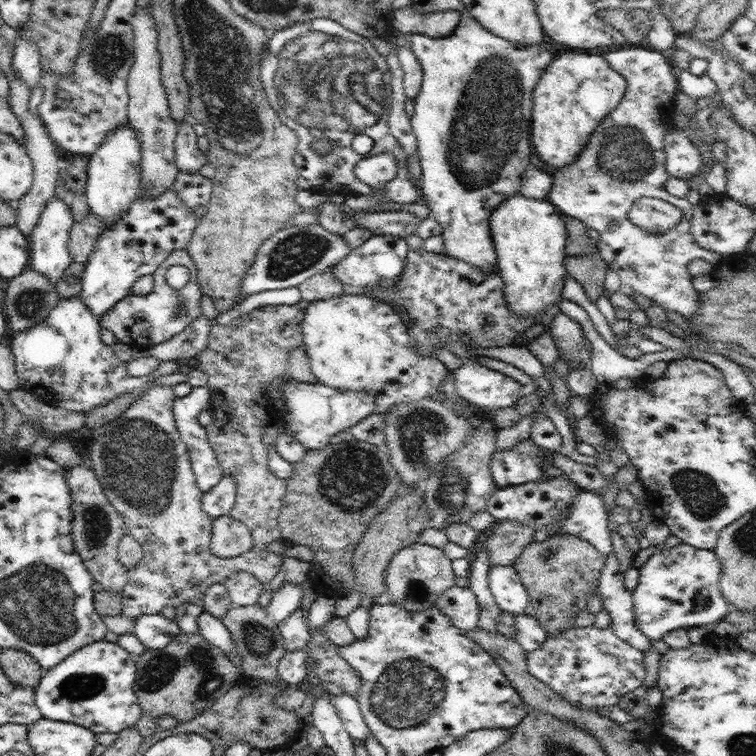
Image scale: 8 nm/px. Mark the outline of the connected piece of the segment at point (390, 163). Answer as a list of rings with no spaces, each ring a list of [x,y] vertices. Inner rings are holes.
[[[382,152],[376,156],[362,157],[355,166],[355,175],[375,192],[389,191],[390,182],[397,175],[394,154]]]

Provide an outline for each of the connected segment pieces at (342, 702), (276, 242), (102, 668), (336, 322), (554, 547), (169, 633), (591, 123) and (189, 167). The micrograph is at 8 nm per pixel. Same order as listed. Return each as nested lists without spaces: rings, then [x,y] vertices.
[[[345,693],[341,696],[334,696],[333,702],[336,706],[336,713],[342,719],[342,725],[350,737],[358,742],[366,740],[371,730],[361,713],[357,698]]]
[[[319,223],[308,227],[288,225],[262,242],[254,264],[242,277],[242,298],[245,299],[264,290],[300,286],[314,274],[326,271],[326,268],[342,262],[350,251],[350,245],[342,235],[322,228]]]
[[[96,641],[46,671],[35,687],[35,704],[44,718],[86,726],[95,735],[99,732],[119,733],[135,726],[142,713],[133,690],[136,676],[133,655],[118,643]]]
[[[342,293],[309,302],[299,321],[303,348],[318,382],[374,395],[375,412],[383,415],[402,402],[426,397],[442,402],[440,385],[448,375],[448,368],[435,356],[426,357],[413,350],[400,315],[384,301],[362,294]]]
[[[556,533],[550,535],[542,542],[532,541],[524,547],[524,551],[513,563],[519,580],[526,588],[529,604],[524,609],[523,615],[534,618],[552,637],[559,636],[563,631],[574,627],[572,620],[580,612],[588,612],[588,604],[595,591],[599,588],[599,581],[604,569],[607,557],[601,554],[593,544],[587,540],[582,540],[578,536],[568,533]]]
[[[142,614],[135,619],[133,634],[146,649],[164,648],[181,634],[175,620],[167,620],[160,614]]]
[[[567,48],[546,66],[532,93],[530,144],[555,170],[577,158],[592,131],[618,107],[627,88],[624,76],[610,68],[600,51]]]
[[[188,119],[178,127],[175,141],[175,161],[178,172],[196,173],[207,162],[205,153],[198,147],[197,135]]]

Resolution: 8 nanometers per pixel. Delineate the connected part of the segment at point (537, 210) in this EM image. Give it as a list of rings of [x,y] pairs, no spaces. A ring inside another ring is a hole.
[[[518,192],[502,201],[489,219],[510,312],[534,317],[534,324],[541,323],[544,310],[554,304],[560,306],[560,299],[564,299],[562,290],[568,274],[564,257],[568,234],[561,215],[550,201],[526,197]]]

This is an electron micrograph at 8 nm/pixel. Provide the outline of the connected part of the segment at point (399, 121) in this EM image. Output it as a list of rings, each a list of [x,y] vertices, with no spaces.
[[[392,52],[384,57],[384,63],[390,70],[391,96],[390,111],[387,114],[387,124],[390,133],[398,140],[403,152],[412,157],[417,151],[417,139],[411,126],[411,118],[405,110],[405,91],[403,88],[403,69],[397,53]]]

